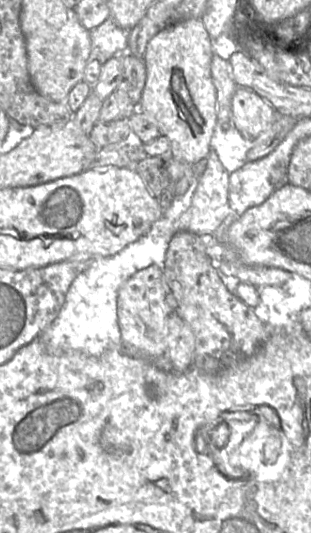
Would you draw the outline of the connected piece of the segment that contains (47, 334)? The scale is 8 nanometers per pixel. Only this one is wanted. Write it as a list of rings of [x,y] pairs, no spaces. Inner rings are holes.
[[[161,217],[138,240],[115,255],[95,258],[91,265],[71,283],[65,302],[54,321],[37,337],[46,351],[60,356],[69,351],[81,351],[99,356],[106,351],[122,349],[118,324],[117,298],[120,287],[137,271],[152,264],[163,269],[166,252],[174,235],[174,221]]]

